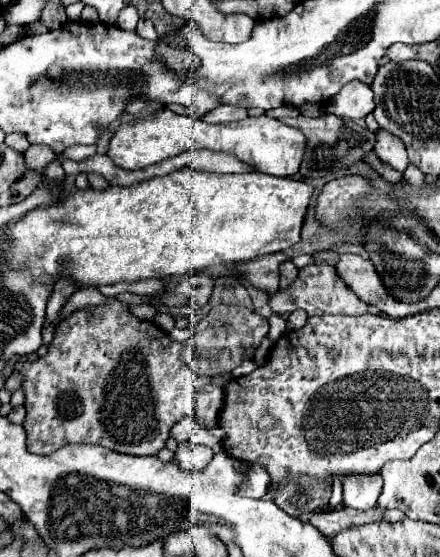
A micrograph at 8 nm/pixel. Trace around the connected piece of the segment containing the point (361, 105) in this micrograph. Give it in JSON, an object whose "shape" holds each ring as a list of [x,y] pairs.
{"shape":[[[352,81],[344,85],[344,89],[328,101],[324,107],[326,113],[344,117],[344,119],[360,119],[374,111],[374,93],[370,85],[364,85],[360,81]]]}

